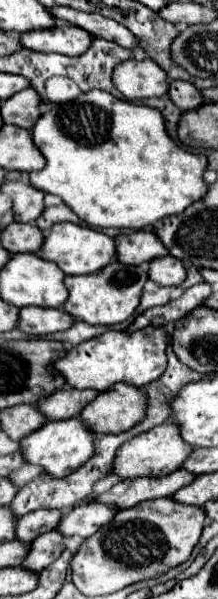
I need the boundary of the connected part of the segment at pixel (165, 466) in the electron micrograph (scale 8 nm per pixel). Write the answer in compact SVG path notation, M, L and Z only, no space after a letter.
M163 423L163 425L157 425L157 427L149 429L147 433L141 433L123 443L117 449L111 475L119 477L123 481L135 479L135 477L165 477L175 471L175 465L179 465L179 461L183 461L183 457L187 457L189 451L193 451L193 449L187 449L187 445L183 445L183 441L179 441L179 435L175 433L175 429L171 429L171 425L167 425L167 423Z

